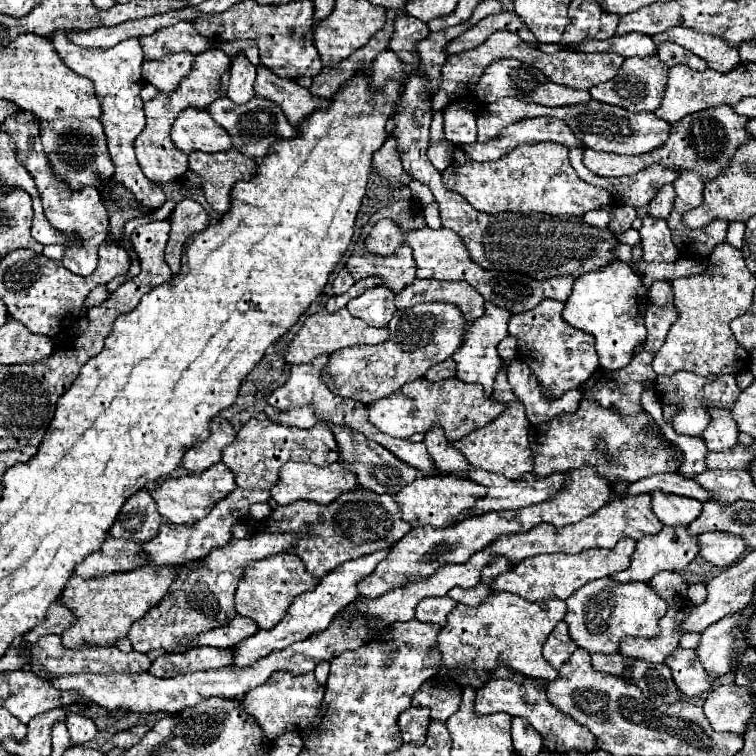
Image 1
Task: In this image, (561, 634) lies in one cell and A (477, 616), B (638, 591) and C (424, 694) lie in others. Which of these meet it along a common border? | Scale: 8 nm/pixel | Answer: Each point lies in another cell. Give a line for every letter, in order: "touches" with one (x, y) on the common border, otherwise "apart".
A: touches (544, 643)
B: touches (569, 634)
C: apart

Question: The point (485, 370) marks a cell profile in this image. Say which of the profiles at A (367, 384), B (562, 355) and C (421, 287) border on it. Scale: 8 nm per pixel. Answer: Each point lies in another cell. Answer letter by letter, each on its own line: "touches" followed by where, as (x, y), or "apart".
A: touches (462, 341)
B: touches (507, 324)
C: touches (481, 316)

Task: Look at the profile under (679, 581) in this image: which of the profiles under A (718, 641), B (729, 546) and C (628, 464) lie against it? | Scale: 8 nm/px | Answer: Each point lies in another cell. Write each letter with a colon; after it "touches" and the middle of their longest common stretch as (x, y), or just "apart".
A: apart
B: apart
C: apart

